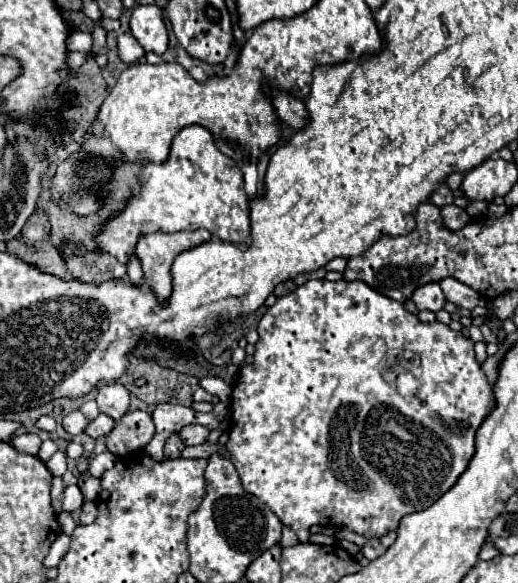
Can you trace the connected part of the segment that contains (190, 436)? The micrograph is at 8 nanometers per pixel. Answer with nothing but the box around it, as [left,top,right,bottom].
[179,425,209,445]

